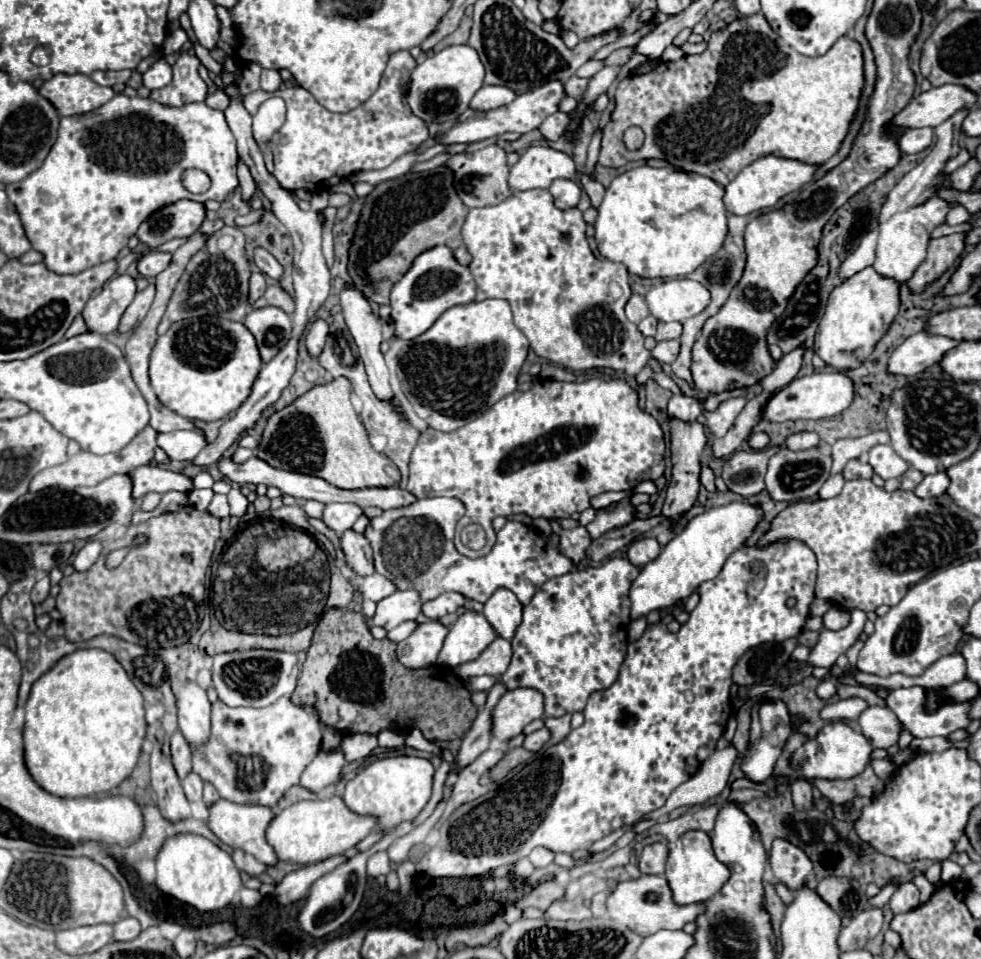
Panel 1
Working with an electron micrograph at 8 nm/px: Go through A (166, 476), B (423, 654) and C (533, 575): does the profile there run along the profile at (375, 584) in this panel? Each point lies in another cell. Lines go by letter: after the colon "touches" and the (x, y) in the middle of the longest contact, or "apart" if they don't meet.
A: apart
B: apart
C: touches (387, 578)

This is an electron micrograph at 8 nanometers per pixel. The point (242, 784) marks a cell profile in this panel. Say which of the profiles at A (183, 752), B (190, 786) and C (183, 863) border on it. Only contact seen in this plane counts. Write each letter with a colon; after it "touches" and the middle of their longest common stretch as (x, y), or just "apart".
A: touches (191, 759)
B: touches (198, 776)
C: apart

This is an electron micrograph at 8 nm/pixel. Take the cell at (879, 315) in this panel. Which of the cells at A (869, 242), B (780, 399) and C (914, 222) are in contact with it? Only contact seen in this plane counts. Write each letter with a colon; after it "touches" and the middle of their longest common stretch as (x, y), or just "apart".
A: touches (857, 273)
B: touches (836, 370)
C: touches (883, 276)

